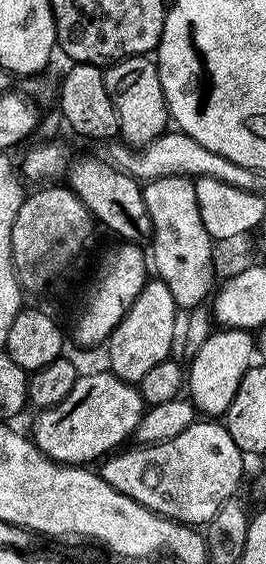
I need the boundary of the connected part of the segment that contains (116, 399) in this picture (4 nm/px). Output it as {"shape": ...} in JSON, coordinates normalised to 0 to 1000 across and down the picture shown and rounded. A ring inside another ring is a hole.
{"shape":[[[406,656],[312,661],[289,668],[252,706],[139,736],[120,778],[165,809],[211,821],[316,826],[357,821],[346,817],[361,812],[380,814],[462,789],[466,780],[508,768],[545,729],[541,707],[508,683],[466,677]]]}

